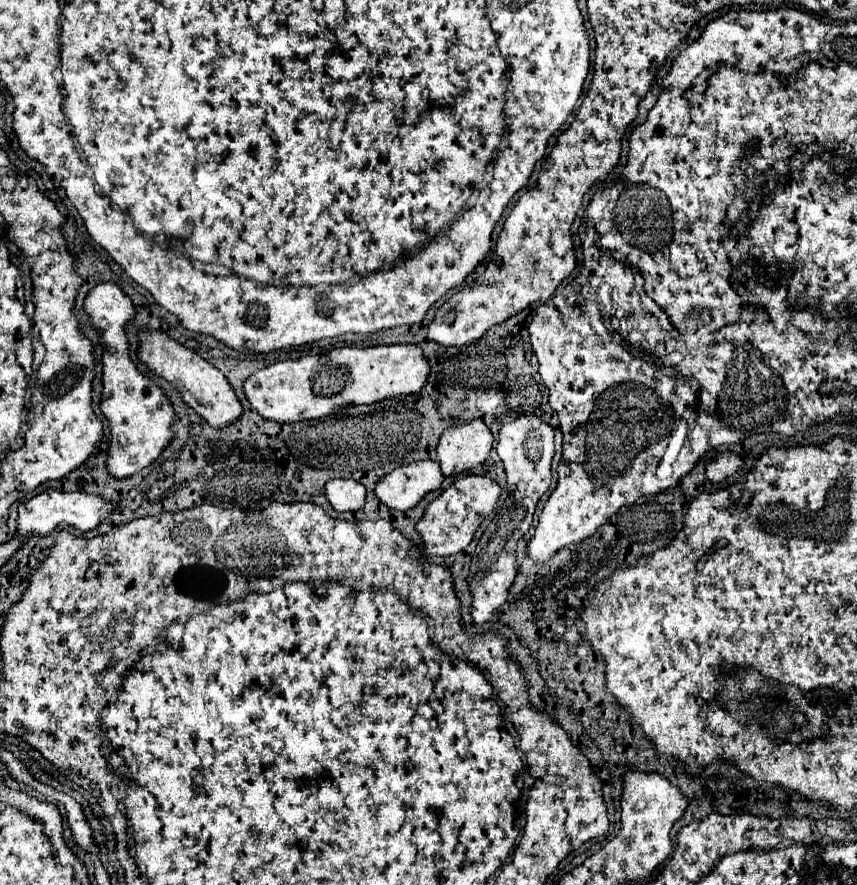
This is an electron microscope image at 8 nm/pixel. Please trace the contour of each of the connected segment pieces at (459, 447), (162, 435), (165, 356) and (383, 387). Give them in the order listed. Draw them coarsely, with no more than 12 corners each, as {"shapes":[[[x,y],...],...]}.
{"shapes":[[[480,419],[446,429],[438,463],[446,477],[484,463],[494,437]],[[116,283],[84,301],[106,349],[100,409],[108,471],[122,479],[174,439],[174,407],[130,357],[130,297]],[[158,331],[138,359],[208,425],[244,413],[222,371]],[[418,345],[342,347],[246,379],[266,419],[420,393]]]}

